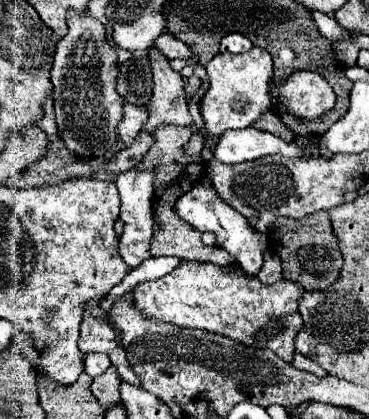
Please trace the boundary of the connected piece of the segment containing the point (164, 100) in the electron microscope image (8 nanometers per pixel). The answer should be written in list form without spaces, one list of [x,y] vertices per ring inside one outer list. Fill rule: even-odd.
[[[151,48],[149,60],[153,66],[153,96],[147,104],[149,118],[143,126],[143,132],[153,134],[161,124],[187,126],[193,134],[199,132],[187,110],[187,96],[181,74],[169,66],[159,50]]]

